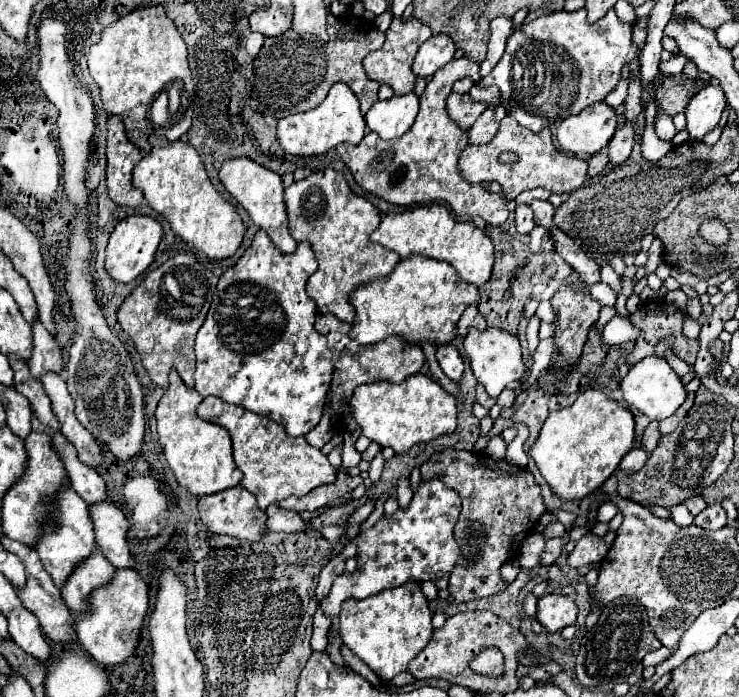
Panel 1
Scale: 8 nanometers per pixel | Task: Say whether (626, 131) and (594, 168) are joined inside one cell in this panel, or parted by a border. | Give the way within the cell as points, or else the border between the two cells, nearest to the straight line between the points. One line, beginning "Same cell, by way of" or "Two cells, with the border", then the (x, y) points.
Two cells, with the border (606, 149), (610, 160), (610, 167)

